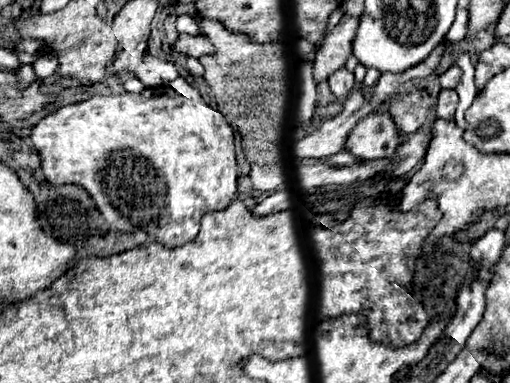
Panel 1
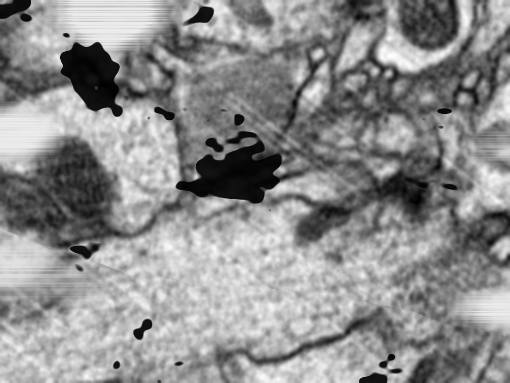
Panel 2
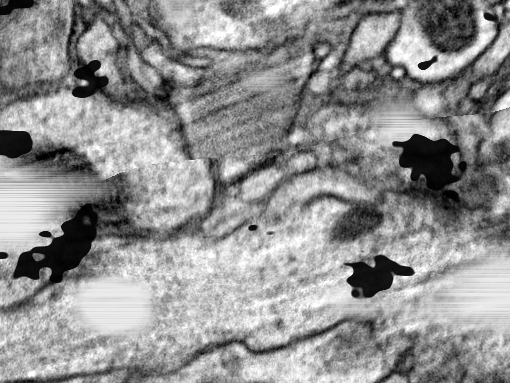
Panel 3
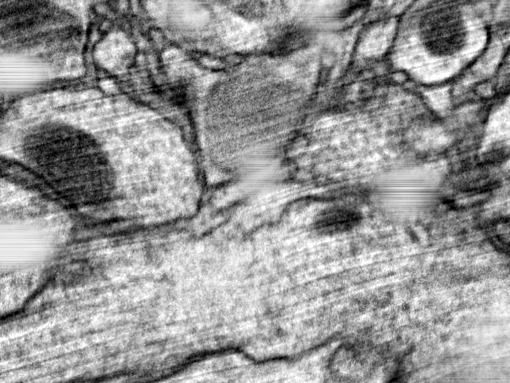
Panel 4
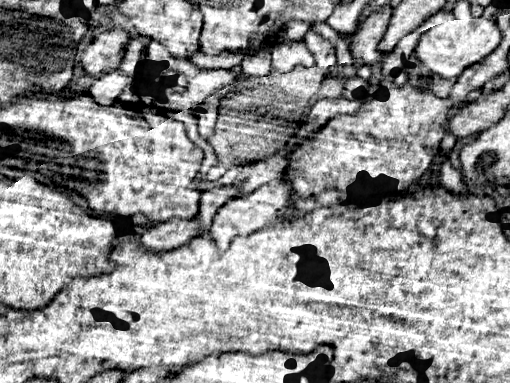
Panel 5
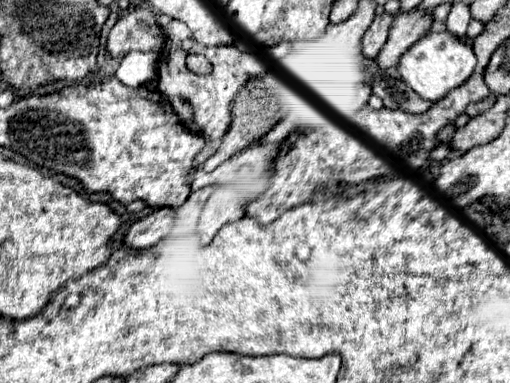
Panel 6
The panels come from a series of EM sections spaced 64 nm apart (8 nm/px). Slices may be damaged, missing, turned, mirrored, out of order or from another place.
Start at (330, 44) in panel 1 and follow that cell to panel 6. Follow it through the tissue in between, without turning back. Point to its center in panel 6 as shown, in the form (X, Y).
(376, 37)

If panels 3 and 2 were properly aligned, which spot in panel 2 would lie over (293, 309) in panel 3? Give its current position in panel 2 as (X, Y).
(299, 314)

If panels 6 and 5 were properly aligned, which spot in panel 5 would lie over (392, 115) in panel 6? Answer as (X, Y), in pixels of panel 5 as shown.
(412, 99)

